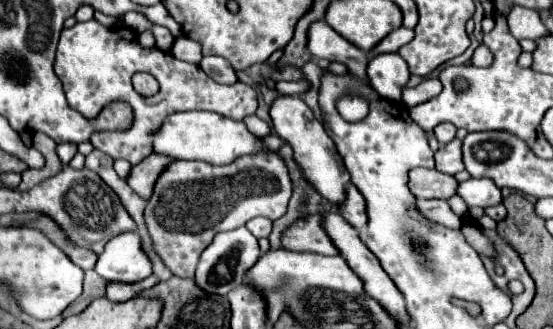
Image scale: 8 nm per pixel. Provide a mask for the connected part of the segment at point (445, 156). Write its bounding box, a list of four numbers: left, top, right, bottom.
[436,139,464,175]

